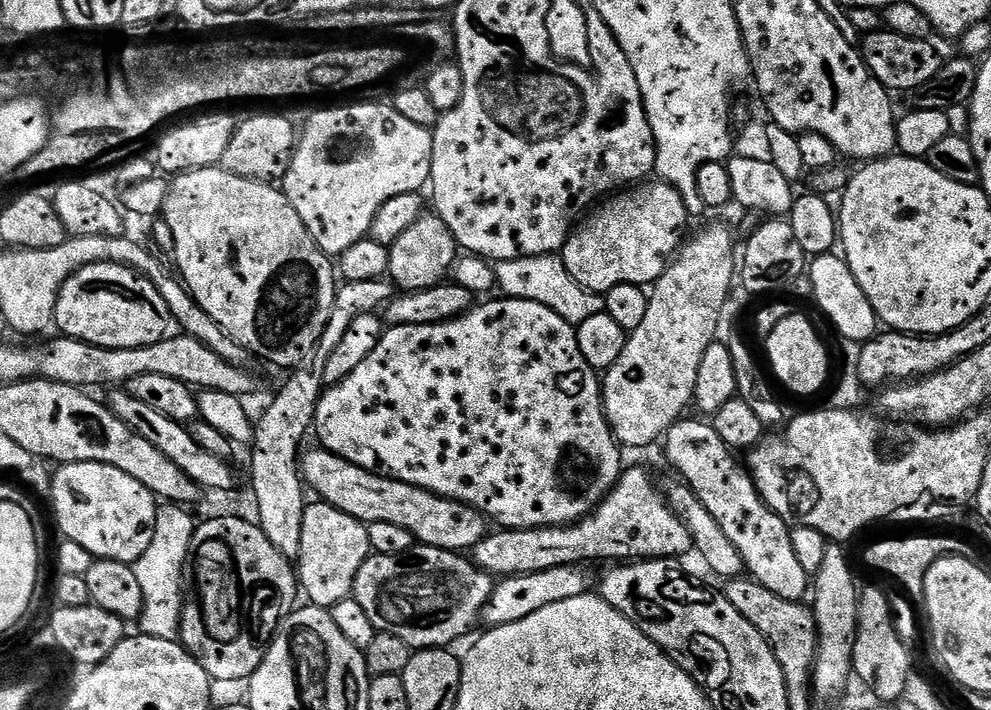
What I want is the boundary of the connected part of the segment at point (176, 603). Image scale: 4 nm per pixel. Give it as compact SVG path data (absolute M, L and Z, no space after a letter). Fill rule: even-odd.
M165 503L156 509L154 539L146 554L135 562L138 582L142 585L144 612L138 621L139 631L145 636L176 640L180 634L180 611L184 608L184 563L189 563L192 539L196 533L197 521L187 507Z

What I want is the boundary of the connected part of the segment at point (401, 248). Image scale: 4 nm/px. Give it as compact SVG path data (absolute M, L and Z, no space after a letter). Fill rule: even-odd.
M425 214L388 248L388 276L401 293L422 292L445 283L457 261L458 245L450 226L438 215Z

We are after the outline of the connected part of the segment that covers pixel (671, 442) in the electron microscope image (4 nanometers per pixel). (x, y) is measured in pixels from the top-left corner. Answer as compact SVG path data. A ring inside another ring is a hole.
M688 419L677 420L662 440L669 462L680 471L679 479L692 488L702 506L718 521L718 526L722 526L730 542L738 546L738 554L742 554L751 579L766 586L770 594L778 594L778 598L803 601L804 595L810 592L810 577L794 555L789 525L760 499L751 475L742 467L741 461L739 464L732 457L735 456L733 449L718 438L711 423Z

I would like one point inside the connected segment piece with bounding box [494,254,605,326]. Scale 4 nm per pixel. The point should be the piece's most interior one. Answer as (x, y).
(544, 279)

